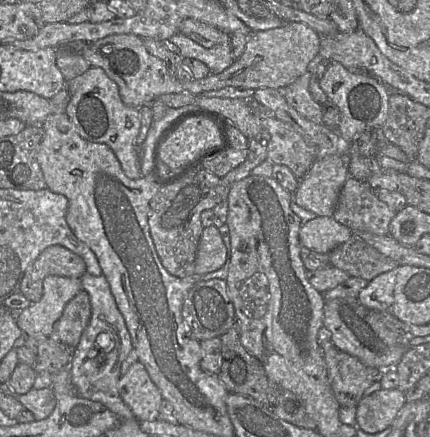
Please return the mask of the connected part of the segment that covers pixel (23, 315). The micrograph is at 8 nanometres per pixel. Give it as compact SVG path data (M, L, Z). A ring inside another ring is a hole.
M47 276L41 299L16 313L18 327L25 336L49 337L66 304L81 290L81 278Z

